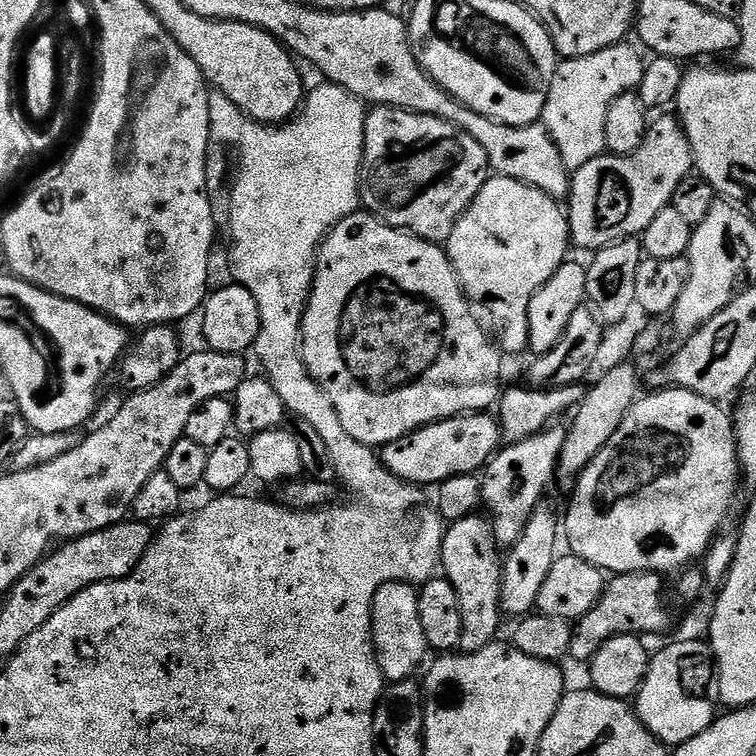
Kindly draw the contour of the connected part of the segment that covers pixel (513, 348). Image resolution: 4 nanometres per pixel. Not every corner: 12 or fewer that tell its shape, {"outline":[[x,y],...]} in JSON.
{"outline":[[493,175],[446,241],[469,301],[527,349],[566,263],[565,209]]}

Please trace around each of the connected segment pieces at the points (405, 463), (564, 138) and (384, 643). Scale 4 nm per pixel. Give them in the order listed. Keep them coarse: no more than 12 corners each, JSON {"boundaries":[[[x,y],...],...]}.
{"boundaries":[[[499,419],[440,420],[383,445],[386,470],[417,486],[479,473]],[[633,44],[557,63],[542,123],[569,170],[605,155],[606,114],[644,81]],[[419,591],[374,594],[372,645],[385,681],[413,679],[430,656]]]}

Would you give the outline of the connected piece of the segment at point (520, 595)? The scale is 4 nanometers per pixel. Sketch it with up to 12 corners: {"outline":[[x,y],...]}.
{"outline":[[548,502],[503,557],[500,610],[523,618],[562,544],[562,520]]}

